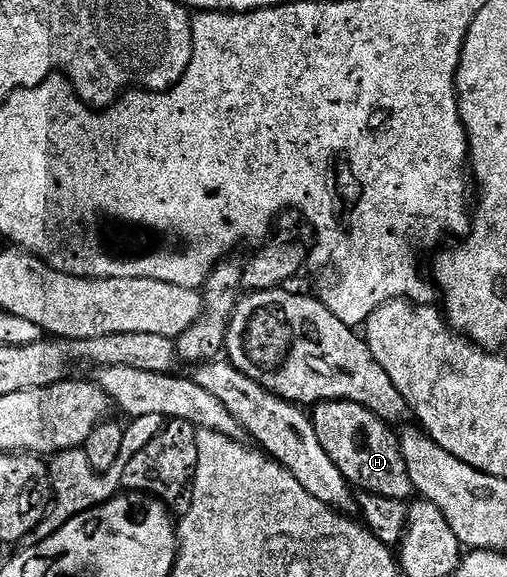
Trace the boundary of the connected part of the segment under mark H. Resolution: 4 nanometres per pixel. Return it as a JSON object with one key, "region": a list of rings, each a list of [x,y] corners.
{"region":[[[326,400],[313,405],[312,419],[320,446],[324,446],[328,458],[336,462],[336,470],[340,470],[355,489],[403,502],[415,495],[395,429],[372,414],[372,410],[348,400]]]}

